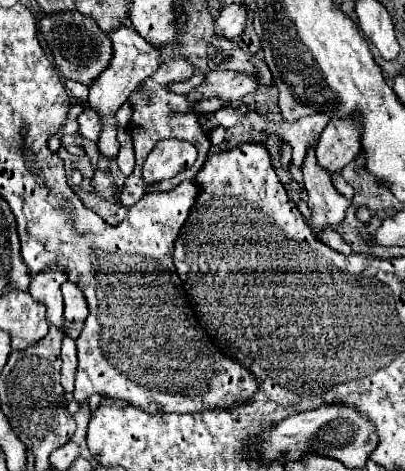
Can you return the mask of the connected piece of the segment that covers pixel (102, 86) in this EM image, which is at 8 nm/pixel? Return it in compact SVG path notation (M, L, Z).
M119 27L117 31L111 33L111 43L113 43L113 57L109 67L89 85L89 105L93 109L97 109L101 113L101 123L103 123L103 131L99 135L97 147L99 153L105 157L115 157L119 151L119 141L117 141L117 123L113 119L115 111L127 101L129 93L147 77L151 77L157 67L161 65L161 57L163 57L163 49L147 43L147 39L143 39L133 27Z

